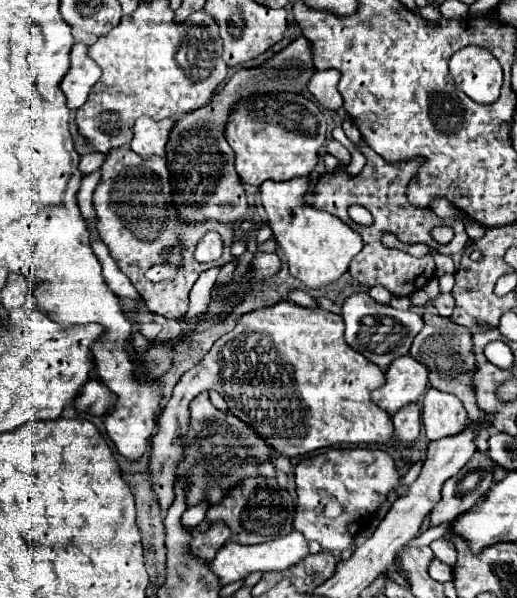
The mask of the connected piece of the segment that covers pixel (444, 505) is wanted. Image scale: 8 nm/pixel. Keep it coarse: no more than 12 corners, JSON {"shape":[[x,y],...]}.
{"shape":[[492,459],[444,483],[430,527],[466,513],[490,487]]}

